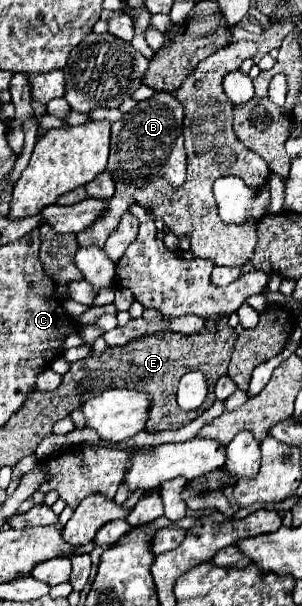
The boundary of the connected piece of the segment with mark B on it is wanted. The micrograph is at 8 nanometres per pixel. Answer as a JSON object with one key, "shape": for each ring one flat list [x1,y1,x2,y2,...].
{"shape":[[157,91,149,101,141,101,133,111,125,113,121,121,115,121,111,125,111,155,107,169,111,169,111,175,115,177,115,195,111,197,107,213,99,221,91,225,91,229,77,233,79,247,103,247,111,231,119,225,121,213,125,213,135,201,135,189,149,185,155,179,167,179,173,187,179,187,185,181,185,167,187,163,183,149,183,107,175,99,175,95]]}

